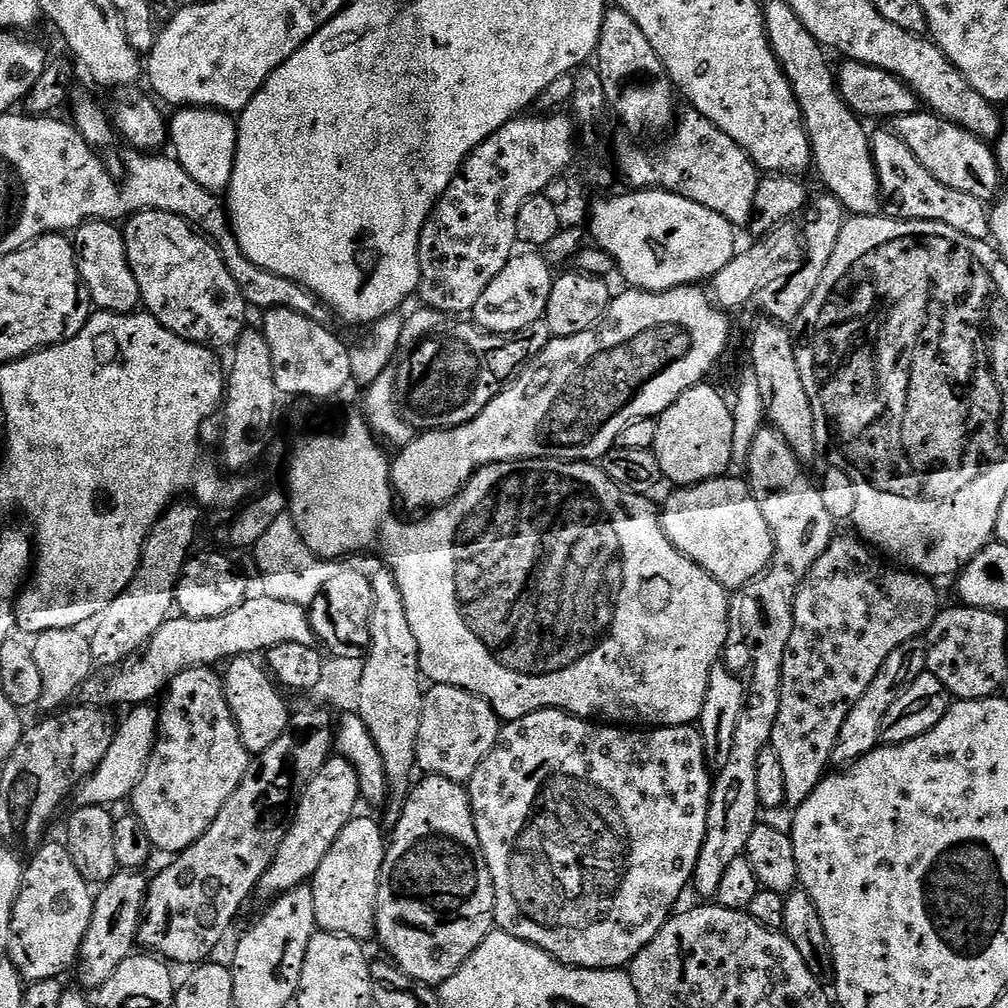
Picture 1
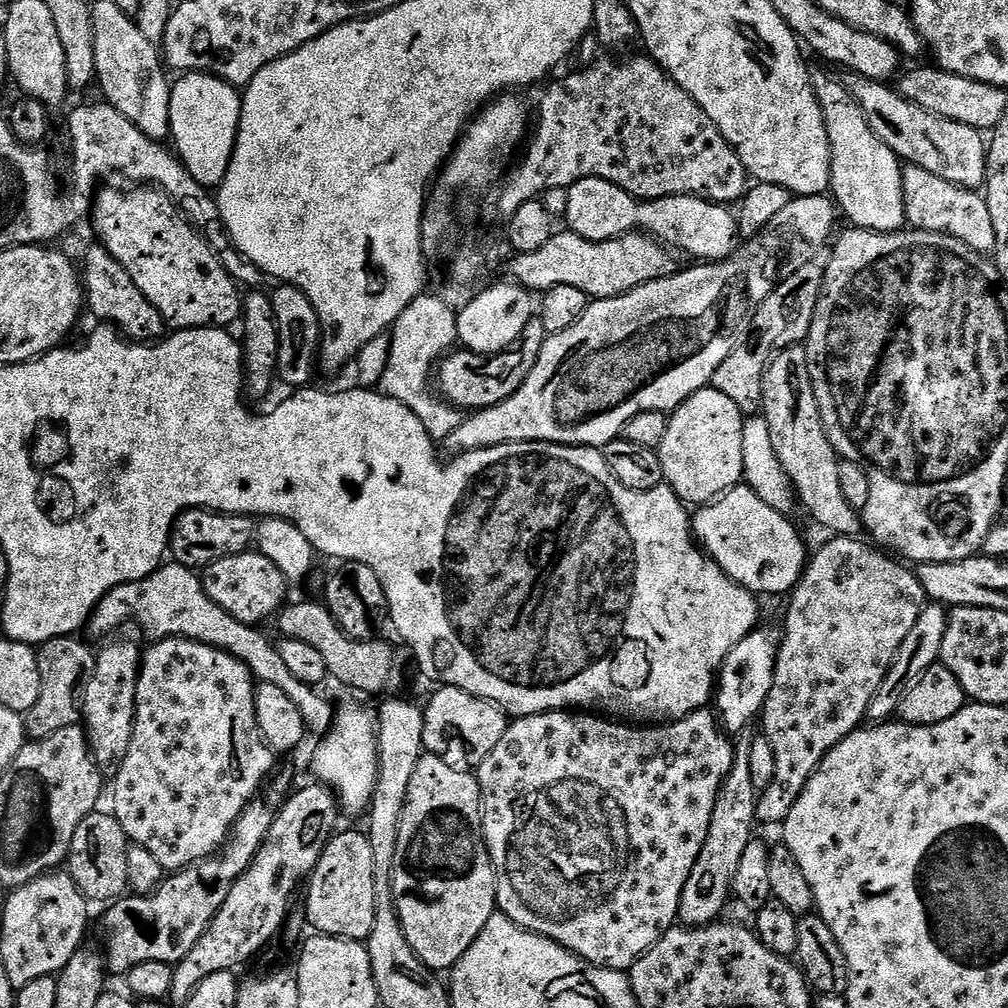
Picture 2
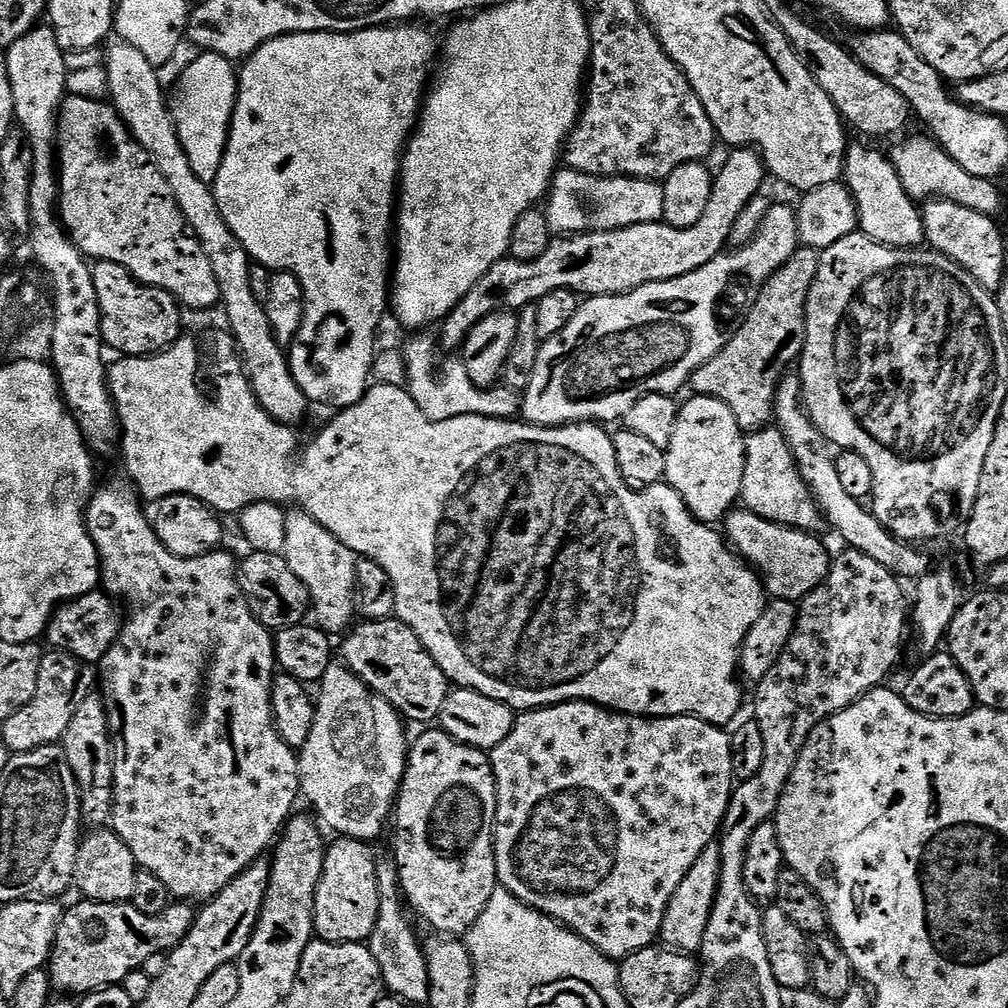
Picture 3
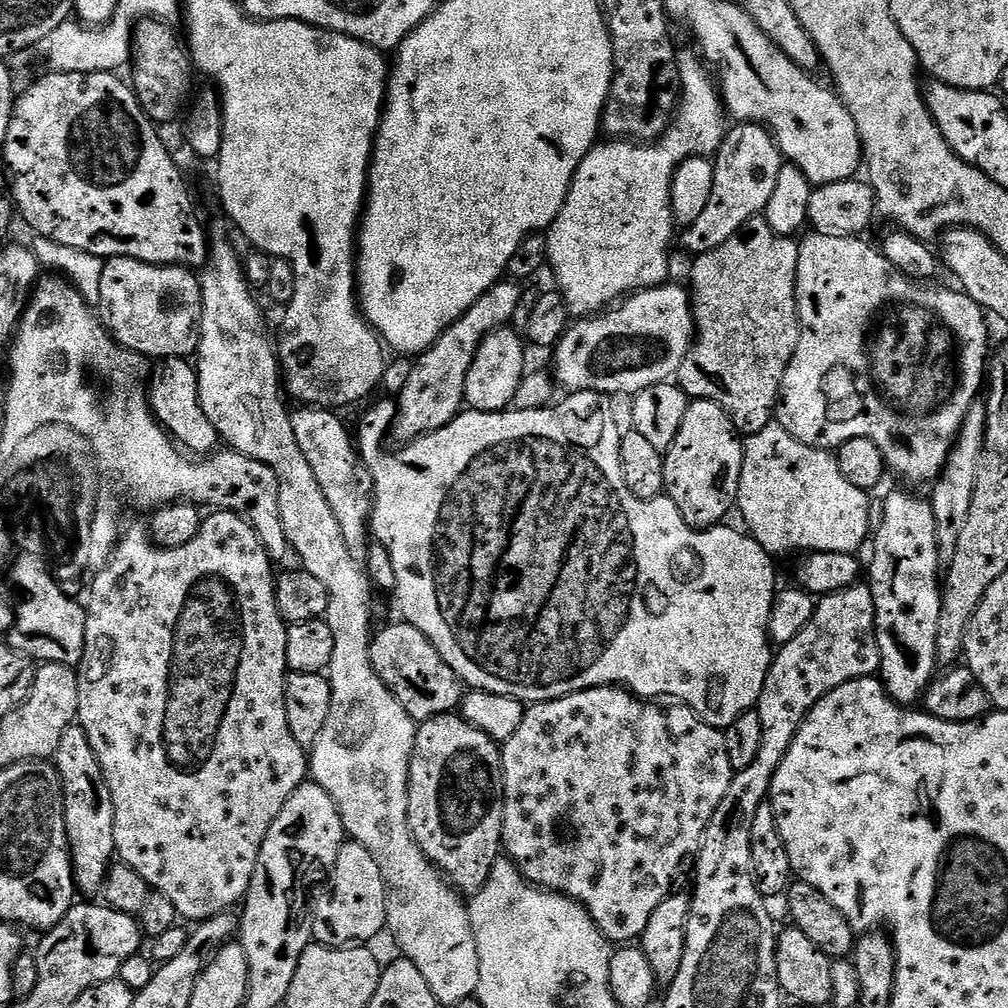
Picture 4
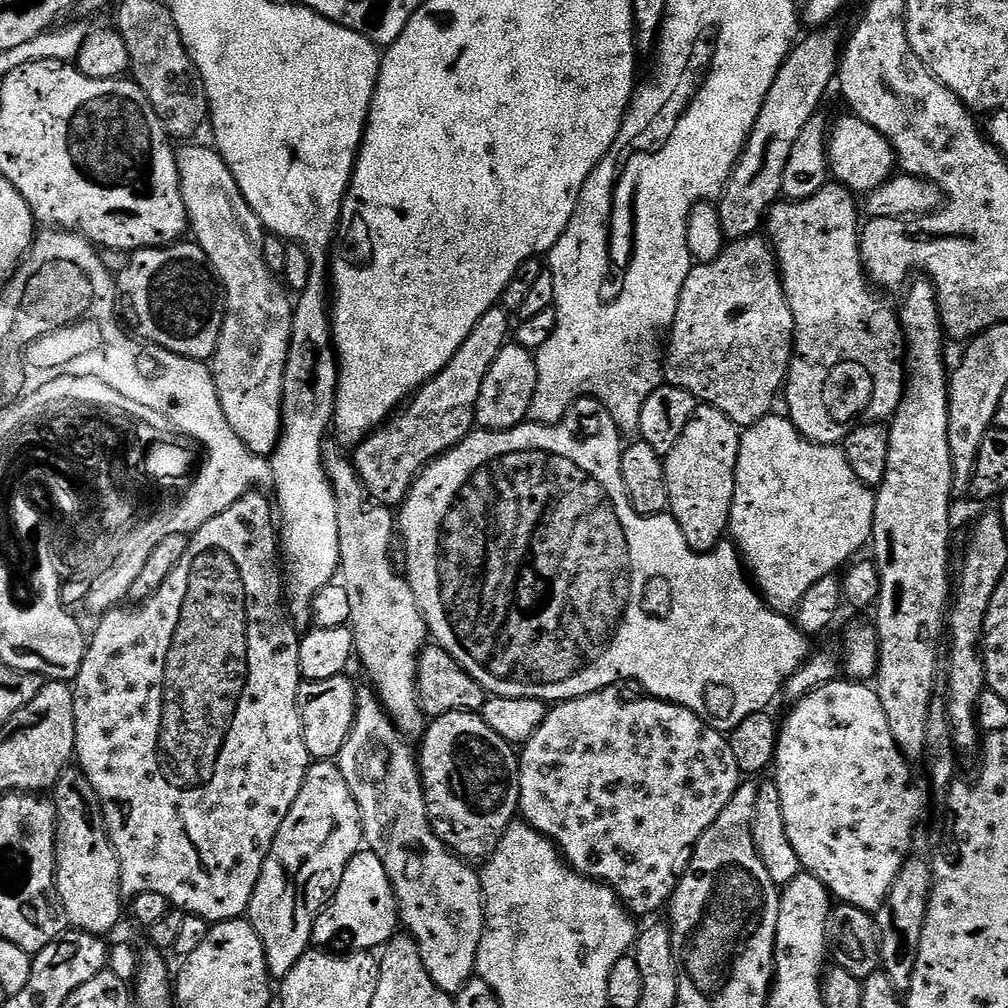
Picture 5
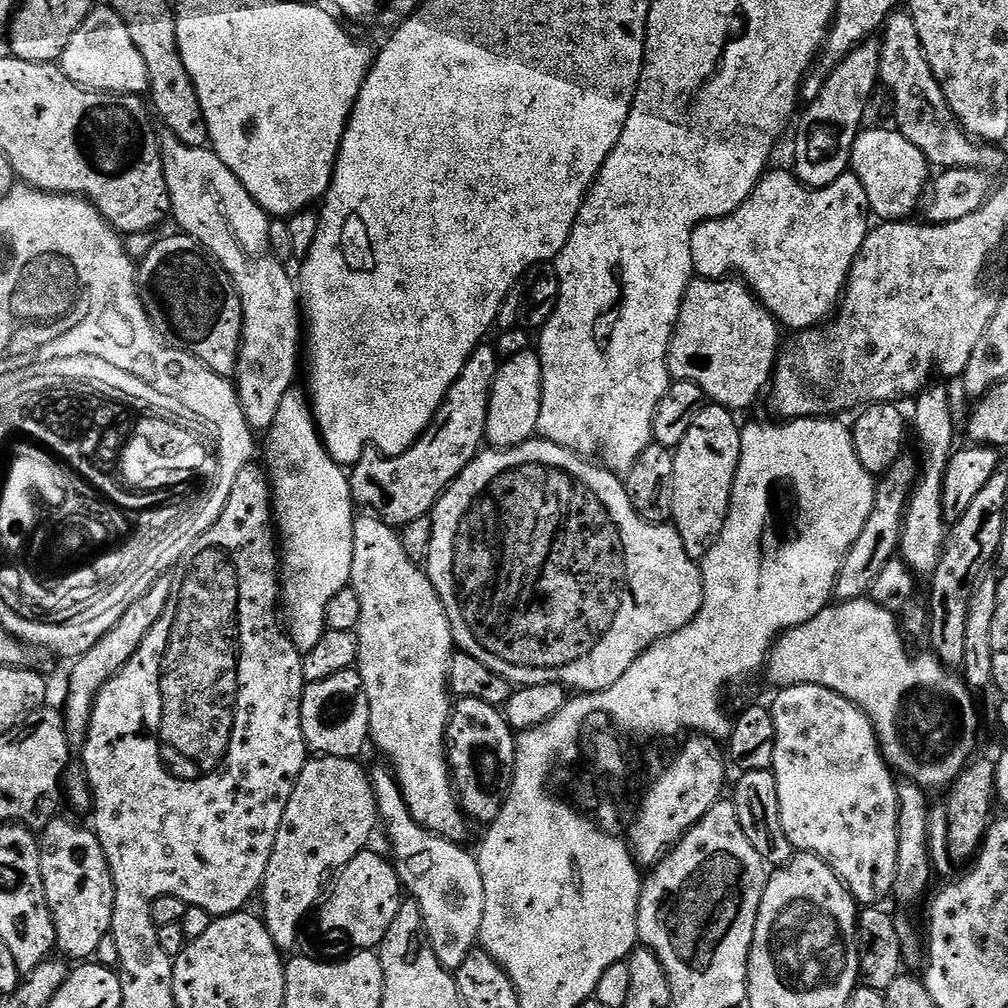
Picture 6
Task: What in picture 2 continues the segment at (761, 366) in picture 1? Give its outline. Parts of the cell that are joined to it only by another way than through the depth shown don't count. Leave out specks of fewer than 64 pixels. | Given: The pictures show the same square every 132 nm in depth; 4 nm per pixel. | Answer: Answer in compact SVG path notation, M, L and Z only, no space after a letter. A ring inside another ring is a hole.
M791 351L786 352L780 352L779 355L772 358L772 360L769 361L768 368L764 372L764 378L763 378L763 386L762 386L762 398L763 402L760 407L761 415L764 417L764 421L767 424L767 429L770 431L770 442L772 447L774 447L775 454L778 456L778 460L783 466L783 470L785 470L788 480L791 481L793 484L793 489L797 495L797 499L799 500L799 503L812 514L813 518L824 528L826 528L828 533L835 534L839 536L856 536L859 535L862 530L862 520L859 516L859 513L857 512L857 509L852 507L852 504L846 502L846 498L842 498L842 490L841 486L839 485L838 481L838 466L840 457L837 455L835 450L833 450L833 444L829 442L828 436L824 432L824 424L821 422L821 418L819 416L819 413L813 412L814 408L814 402L811 397L805 396L805 398L799 398L798 396L798 388L801 384L801 382L804 382L804 378L800 369L800 372L798 369L794 368L794 362L792 360L793 353Z

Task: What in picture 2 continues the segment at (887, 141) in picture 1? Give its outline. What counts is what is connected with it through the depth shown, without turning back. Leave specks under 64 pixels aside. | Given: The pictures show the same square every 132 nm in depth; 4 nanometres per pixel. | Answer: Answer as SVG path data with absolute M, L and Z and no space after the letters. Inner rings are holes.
M911 166L904 173L904 219L918 232L945 232L966 242L975 252L994 253L994 225L983 195L971 188L959 188L921 168Z

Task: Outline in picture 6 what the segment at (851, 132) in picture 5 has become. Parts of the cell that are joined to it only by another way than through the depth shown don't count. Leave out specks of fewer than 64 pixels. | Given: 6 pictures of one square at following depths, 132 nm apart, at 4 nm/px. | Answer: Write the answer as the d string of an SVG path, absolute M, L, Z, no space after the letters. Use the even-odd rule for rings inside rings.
M865 127L857 134L852 147L850 171L856 175L858 182L862 182L873 217L880 216L876 218L884 222L904 222L915 208L917 211L921 207L924 190L930 183L930 165L922 150L918 150L910 138L888 128Z

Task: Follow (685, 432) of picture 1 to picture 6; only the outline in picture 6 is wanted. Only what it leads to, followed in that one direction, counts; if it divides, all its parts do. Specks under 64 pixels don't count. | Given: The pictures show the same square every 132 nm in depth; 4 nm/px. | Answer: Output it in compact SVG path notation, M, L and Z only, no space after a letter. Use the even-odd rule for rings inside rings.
M705 403L690 422L686 438L674 449L674 502L671 523L686 546L686 554L697 562L711 552L728 517L732 497L732 483L740 461L741 425L729 409L720 404Z

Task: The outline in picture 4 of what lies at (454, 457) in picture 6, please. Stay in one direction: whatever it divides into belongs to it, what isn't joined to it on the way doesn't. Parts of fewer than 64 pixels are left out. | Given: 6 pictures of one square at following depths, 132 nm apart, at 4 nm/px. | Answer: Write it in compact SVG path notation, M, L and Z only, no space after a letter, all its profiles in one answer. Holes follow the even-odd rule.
M516 282L495 284L458 323L453 324L419 357L410 380L398 393L394 432L401 436L401 441L411 442L429 432L437 432L460 415L466 404L464 387L480 342L488 333L505 327L508 319L519 310L520 288L521 285Z

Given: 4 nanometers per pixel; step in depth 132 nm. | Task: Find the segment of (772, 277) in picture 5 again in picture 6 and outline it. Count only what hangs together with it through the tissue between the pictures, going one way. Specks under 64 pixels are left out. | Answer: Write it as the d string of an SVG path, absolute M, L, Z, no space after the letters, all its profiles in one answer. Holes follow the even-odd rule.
M693 279L684 295L680 316L676 320L676 328L668 347L668 375L673 381L694 382L711 403L720 404L729 410L748 408L763 392L765 395L771 385L772 371L776 369L776 358L782 347L780 332L782 328L776 317L768 313L743 279Z

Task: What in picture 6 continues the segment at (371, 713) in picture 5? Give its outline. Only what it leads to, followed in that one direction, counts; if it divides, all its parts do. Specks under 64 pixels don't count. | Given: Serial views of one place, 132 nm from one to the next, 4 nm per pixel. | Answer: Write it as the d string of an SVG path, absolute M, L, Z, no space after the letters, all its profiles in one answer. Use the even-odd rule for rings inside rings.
M387 767L384 768L371 769L370 779L382 828L388 831L388 840L392 843L391 863L396 869L403 891L420 907L424 934L432 953L443 968L454 970L462 964L466 954L477 947L480 938L485 902L482 870L475 855L471 851L467 852L467 847L436 836L414 822L399 782Z

